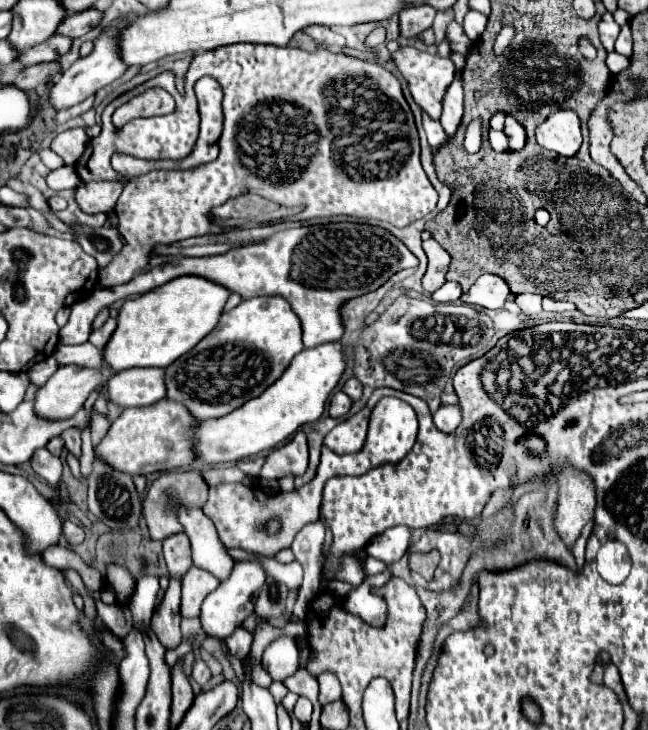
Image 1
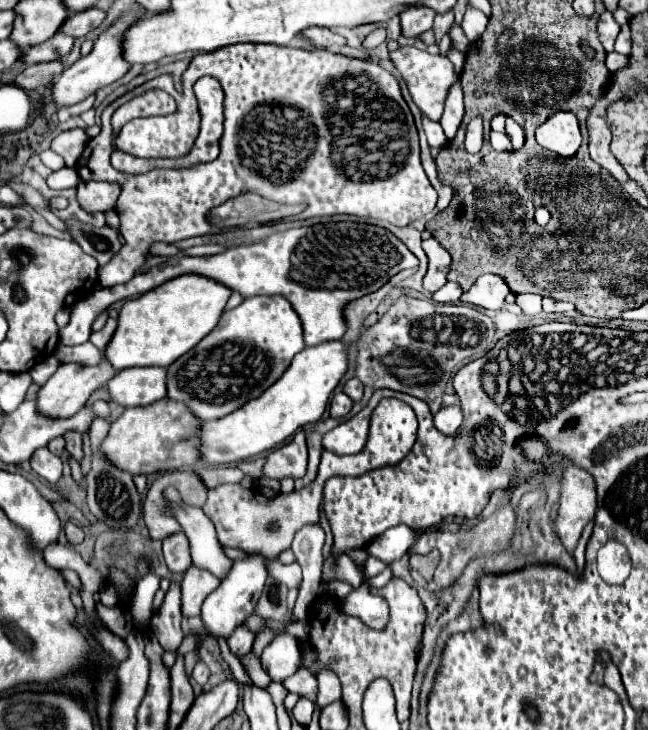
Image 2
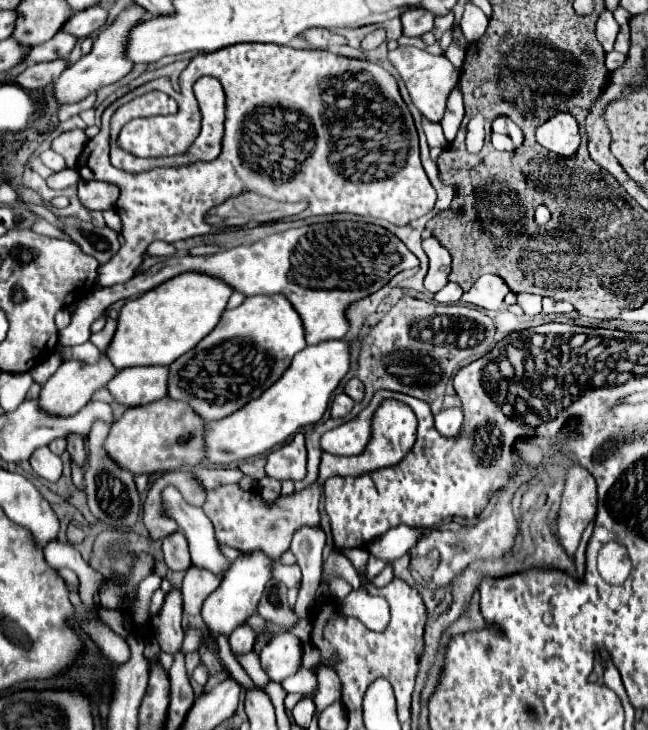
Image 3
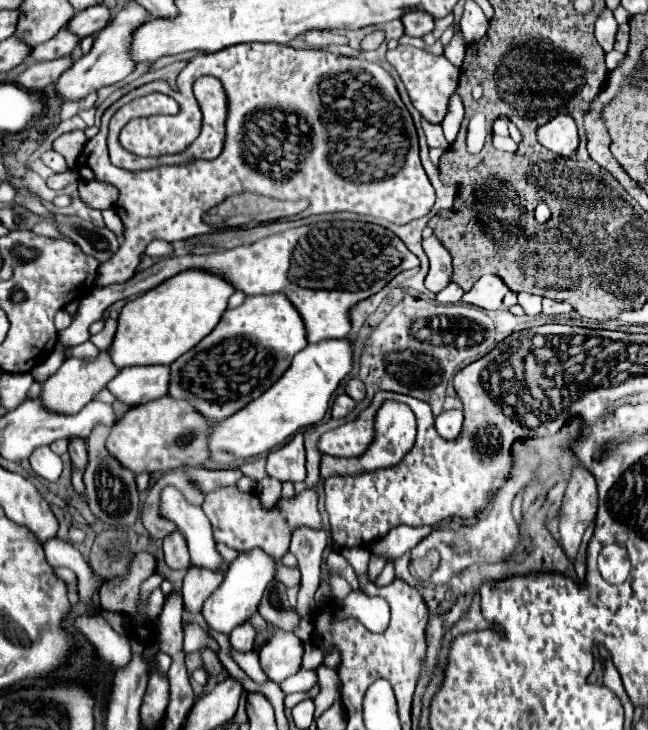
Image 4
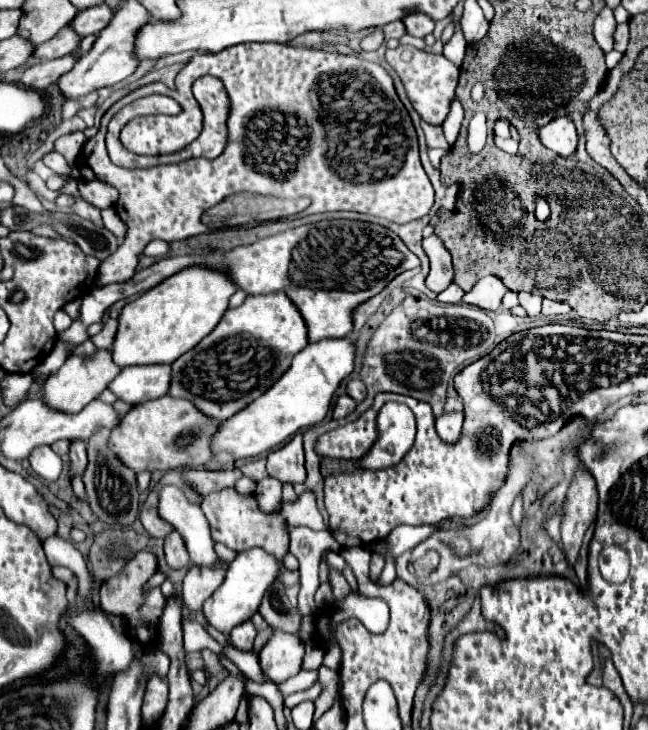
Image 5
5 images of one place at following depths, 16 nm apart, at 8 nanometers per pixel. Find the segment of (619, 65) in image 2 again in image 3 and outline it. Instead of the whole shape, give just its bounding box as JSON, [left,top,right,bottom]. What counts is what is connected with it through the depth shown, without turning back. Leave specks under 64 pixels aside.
[606,52,626,72]

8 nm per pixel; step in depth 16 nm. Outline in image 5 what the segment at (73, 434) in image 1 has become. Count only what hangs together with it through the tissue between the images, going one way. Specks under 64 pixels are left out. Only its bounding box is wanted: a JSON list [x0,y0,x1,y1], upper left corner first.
[70,440,86,474]

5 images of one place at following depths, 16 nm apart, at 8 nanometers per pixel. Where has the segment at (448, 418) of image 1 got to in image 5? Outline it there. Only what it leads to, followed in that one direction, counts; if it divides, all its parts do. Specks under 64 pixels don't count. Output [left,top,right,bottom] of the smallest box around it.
[436,412,462,442]

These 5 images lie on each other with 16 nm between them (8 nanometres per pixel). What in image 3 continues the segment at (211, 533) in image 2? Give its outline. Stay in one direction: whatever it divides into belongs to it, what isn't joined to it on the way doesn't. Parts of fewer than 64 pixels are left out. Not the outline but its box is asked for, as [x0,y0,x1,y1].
[162,486,232,576]

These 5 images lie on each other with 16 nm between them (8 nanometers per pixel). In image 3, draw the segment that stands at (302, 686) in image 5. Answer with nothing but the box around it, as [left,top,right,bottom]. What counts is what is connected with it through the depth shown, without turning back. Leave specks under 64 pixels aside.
[282,668,318,700]

